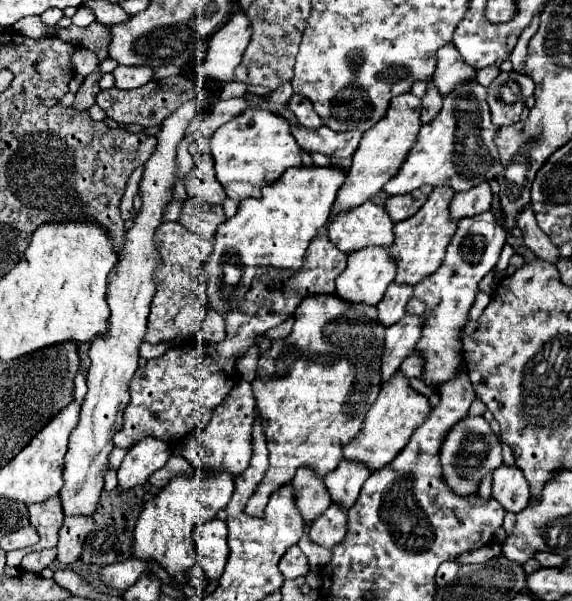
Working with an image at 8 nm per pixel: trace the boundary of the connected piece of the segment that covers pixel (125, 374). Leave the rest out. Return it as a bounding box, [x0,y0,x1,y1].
[60,100,200,517]

